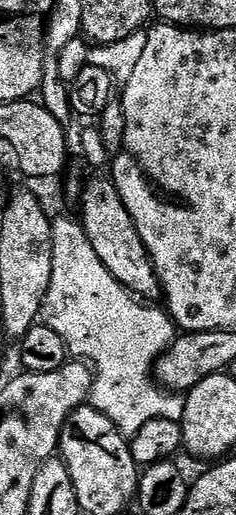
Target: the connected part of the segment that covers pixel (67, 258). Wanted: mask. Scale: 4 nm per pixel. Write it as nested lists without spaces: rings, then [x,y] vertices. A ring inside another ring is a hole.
[[[83,227],[60,228],[52,230],[52,253],[54,254],[54,270],[50,274],[50,290],[44,299],[42,313],[43,323],[63,338],[68,348],[69,357],[80,362],[87,362],[94,369],[92,382],[91,407],[96,408],[125,438],[131,438],[146,426],[146,422],[155,420],[178,420],[184,417],[184,401],[179,395],[173,394],[156,383],[153,372],[160,355],[169,348],[178,335],[178,329],[171,316],[163,307],[152,308],[151,303],[137,298],[134,293],[106,266],[102,266],[102,258],[94,254],[94,246],[90,246],[90,238],[86,238]]]

